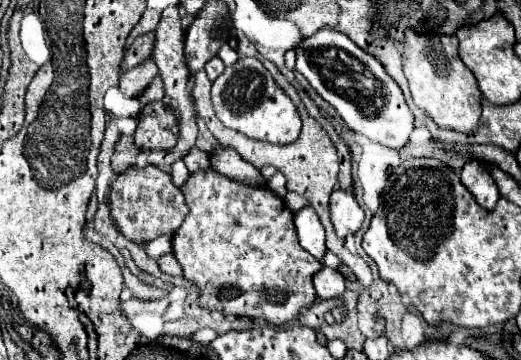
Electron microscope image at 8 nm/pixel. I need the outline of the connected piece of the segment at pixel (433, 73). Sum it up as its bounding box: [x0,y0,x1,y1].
[404,31,482,133]

